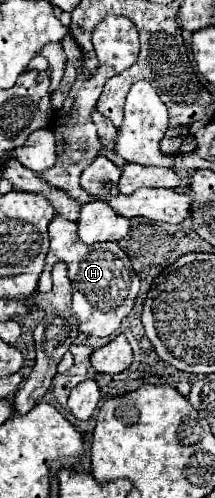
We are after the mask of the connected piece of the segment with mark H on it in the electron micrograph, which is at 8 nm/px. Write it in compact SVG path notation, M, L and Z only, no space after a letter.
M59 214L49 224L49 238L51 248L47 254L45 270L39 278L39 292L51 290L51 270L55 262L63 262L73 286L71 310L79 318L79 330L89 336L111 336L121 326L123 318L133 310L135 298L141 288L131 260L117 242L99 242L93 246L79 242L77 224Z

